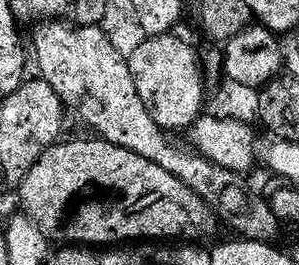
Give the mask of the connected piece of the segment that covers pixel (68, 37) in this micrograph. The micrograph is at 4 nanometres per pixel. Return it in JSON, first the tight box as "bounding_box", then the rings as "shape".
{"bounding_box":[30,19,282,243],"shape":[[[48,19],[33,29],[34,37],[30,43],[34,45],[39,76],[49,83],[71,112],[76,111],[86,124],[98,132],[95,134],[115,146],[134,151],[177,176],[191,191],[202,197],[225,226],[228,224],[236,232],[233,234],[237,238],[269,243],[277,240],[275,237],[282,229],[281,221],[274,215],[271,204],[265,198],[263,201],[244,182],[241,174],[218,167],[187,144],[184,146],[171,141],[168,138],[171,136],[158,127],[138,94],[127,58],[114,48],[101,26]]]}

